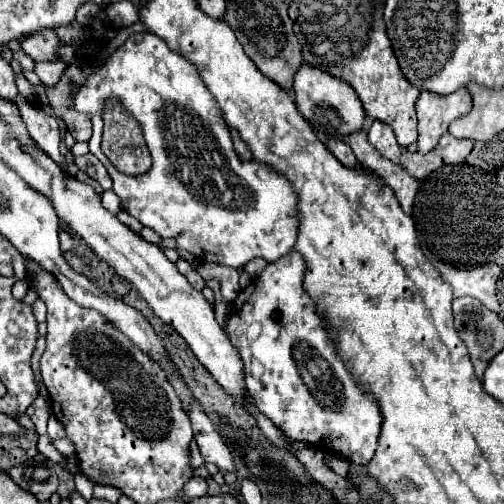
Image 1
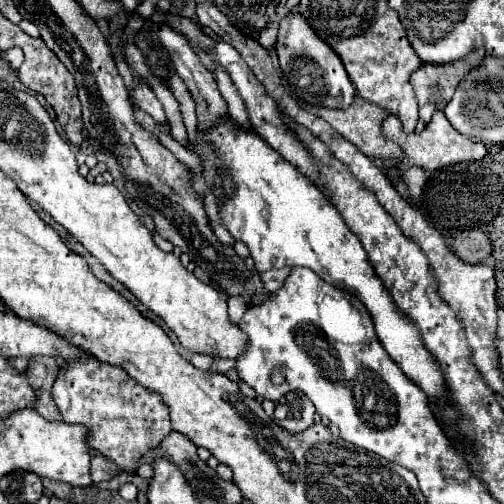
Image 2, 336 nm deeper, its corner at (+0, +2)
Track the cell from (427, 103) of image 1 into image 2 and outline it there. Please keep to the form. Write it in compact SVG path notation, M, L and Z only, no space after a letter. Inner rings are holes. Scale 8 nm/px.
M478 47L476 51L472 51L472 55L460 59L460 63L422 63L422 67L412 73L410 83L416 91L420 105L420 119L424 123L430 121L436 109L446 107L462 77L472 67L480 65L484 53L486 53L484 47Z

